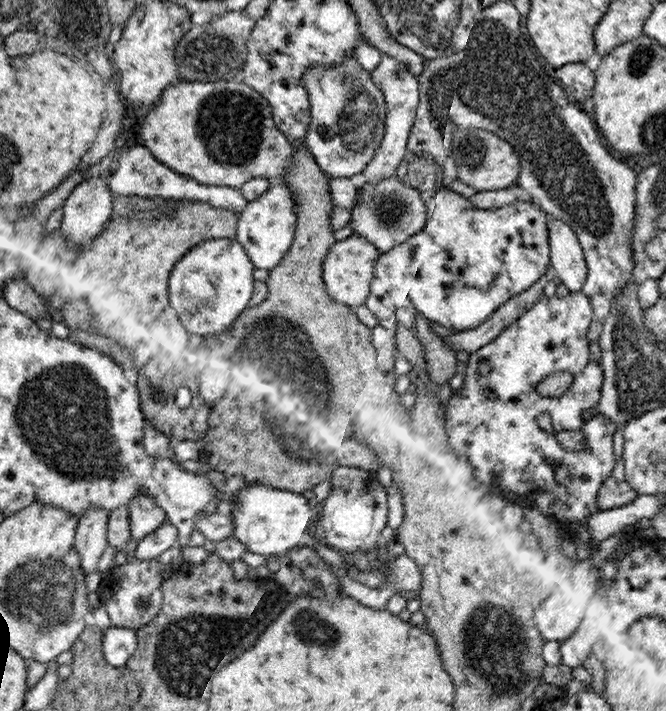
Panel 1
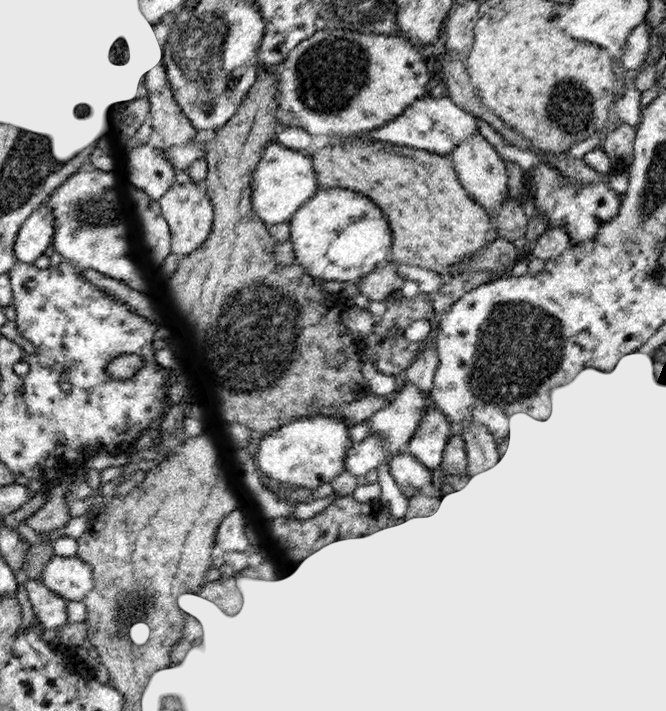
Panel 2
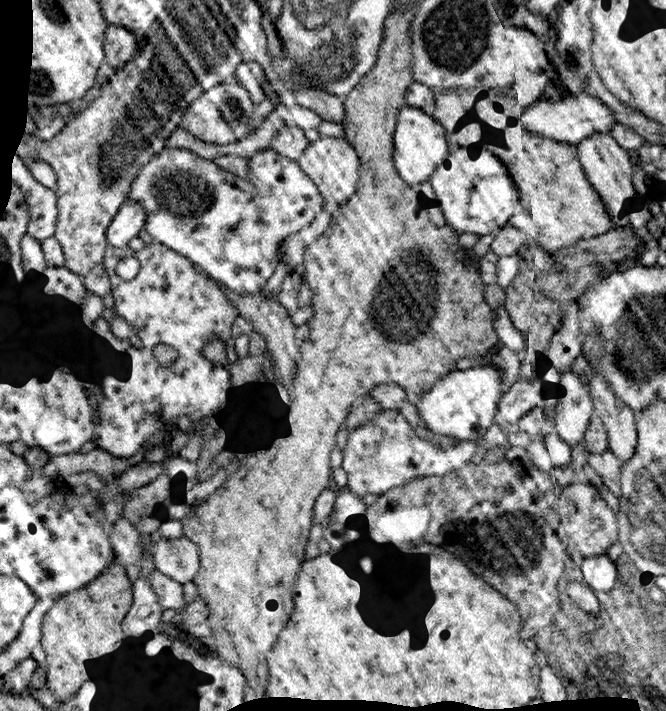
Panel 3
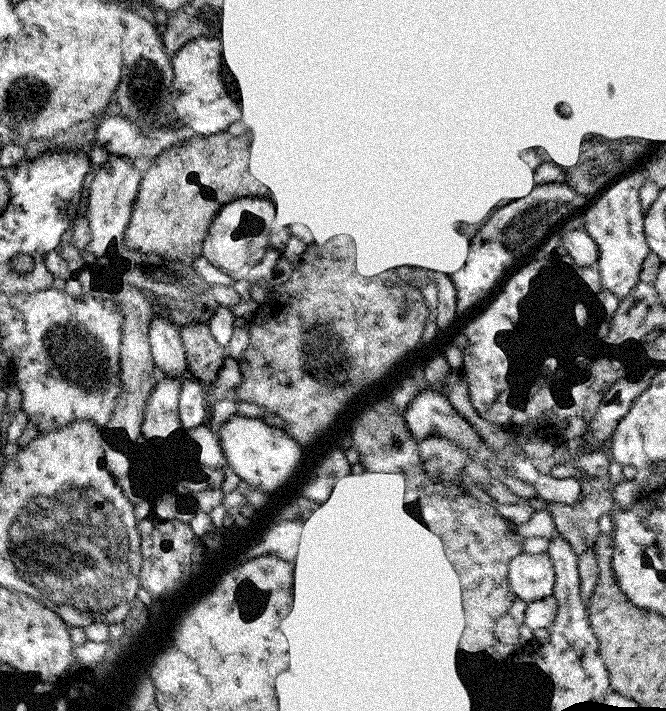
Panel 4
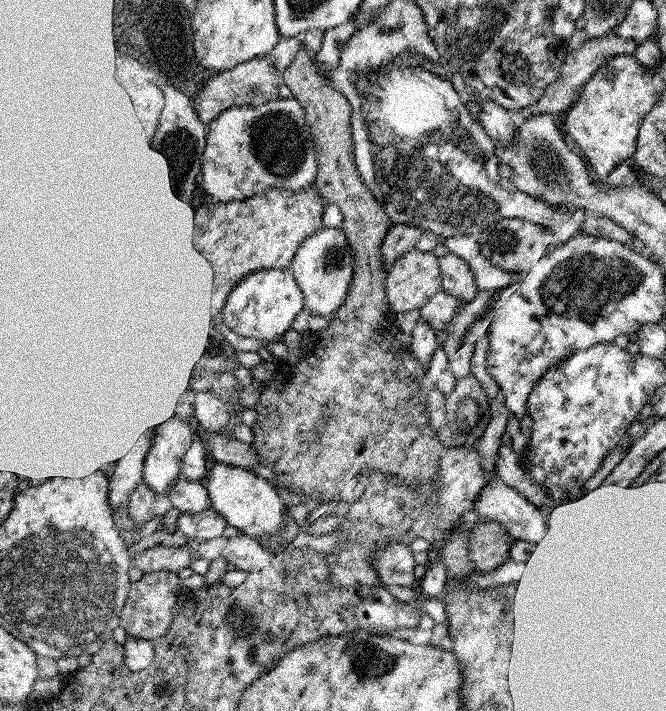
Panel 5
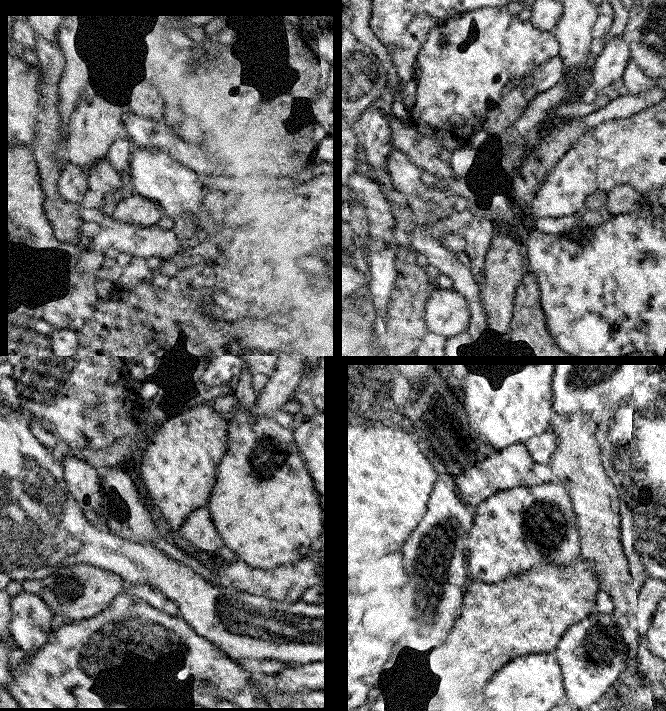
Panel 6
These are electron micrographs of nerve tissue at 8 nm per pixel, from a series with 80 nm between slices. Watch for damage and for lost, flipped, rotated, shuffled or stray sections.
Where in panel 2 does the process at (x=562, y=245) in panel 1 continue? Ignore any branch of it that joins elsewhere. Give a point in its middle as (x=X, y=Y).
(x=33, y=237)

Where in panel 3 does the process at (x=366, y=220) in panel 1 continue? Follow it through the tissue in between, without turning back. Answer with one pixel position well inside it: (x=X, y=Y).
(x=289, y=142)

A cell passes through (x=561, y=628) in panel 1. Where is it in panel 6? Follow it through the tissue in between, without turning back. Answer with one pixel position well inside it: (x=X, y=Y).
(x=448, y=314)

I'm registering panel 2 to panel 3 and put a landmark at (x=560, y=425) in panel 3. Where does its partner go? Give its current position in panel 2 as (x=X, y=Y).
(x=417, y=437)

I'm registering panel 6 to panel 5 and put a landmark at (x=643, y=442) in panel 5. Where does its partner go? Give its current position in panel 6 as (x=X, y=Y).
(x=528, y=107)

